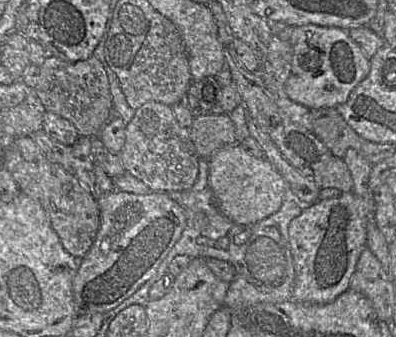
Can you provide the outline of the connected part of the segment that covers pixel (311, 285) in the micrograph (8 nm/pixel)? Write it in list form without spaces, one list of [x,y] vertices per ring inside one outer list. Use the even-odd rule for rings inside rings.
[[[353,191],[341,192],[335,197],[319,199],[307,204],[302,212],[289,223],[288,235],[293,257],[295,279],[292,298],[298,302],[327,304],[350,289],[361,252],[367,247],[368,223],[374,220],[373,194],[361,196]]]

